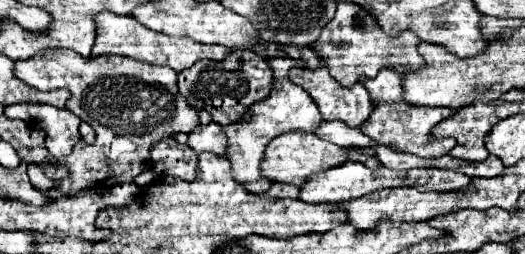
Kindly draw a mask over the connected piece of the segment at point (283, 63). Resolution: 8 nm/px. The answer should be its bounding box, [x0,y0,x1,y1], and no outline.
[223,59,321,195]

